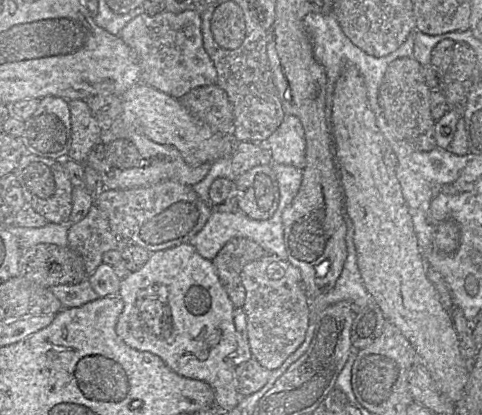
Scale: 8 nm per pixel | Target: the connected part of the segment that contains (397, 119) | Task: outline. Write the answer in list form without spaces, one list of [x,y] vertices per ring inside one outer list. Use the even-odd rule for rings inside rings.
[[[403,57],[391,62],[379,89],[379,105],[391,131],[399,141],[404,141],[417,151],[431,151],[437,147],[435,124],[430,109],[431,89],[426,84],[422,65],[413,57]]]

